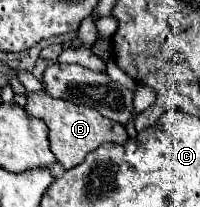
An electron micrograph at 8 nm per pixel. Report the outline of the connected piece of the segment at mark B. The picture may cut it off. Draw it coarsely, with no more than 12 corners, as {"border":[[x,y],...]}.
{"border":[[30,92],[26,112],[48,126],[66,170],[104,142],[128,142],[122,124],[88,106]]}

